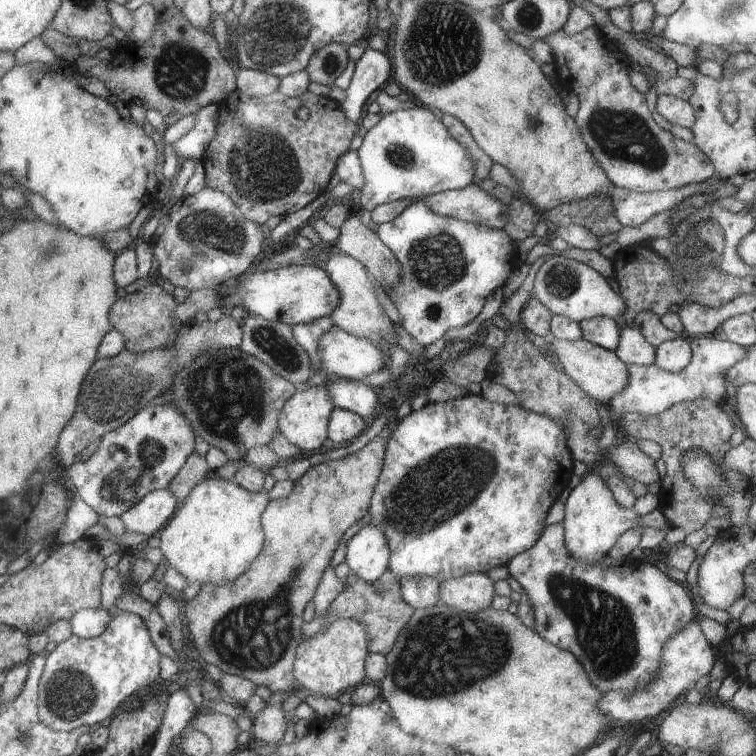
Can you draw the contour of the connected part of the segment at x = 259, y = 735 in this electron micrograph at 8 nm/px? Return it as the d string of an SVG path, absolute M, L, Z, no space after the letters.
M286 693L271 694L267 700L267 707L252 716L253 729L249 740L262 741L272 745L278 743L286 730L286 718L280 708L280 704L286 699Z

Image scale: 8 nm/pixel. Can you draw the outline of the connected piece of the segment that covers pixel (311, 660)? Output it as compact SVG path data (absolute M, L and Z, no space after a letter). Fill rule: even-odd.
M336 619L324 630L307 638L296 648L294 677L305 693L339 696L346 688L358 686L364 680L364 660L368 656L368 632L365 624L352 619Z

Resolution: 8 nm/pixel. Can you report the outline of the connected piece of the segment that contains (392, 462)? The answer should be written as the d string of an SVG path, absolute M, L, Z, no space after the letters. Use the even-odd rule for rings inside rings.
M472 393L446 402L428 402L420 410L412 411L402 418L390 434L384 466L369 508L371 524L378 526L384 532L392 548L388 572L394 573L399 579L426 576L436 577L442 582L461 577L466 573L488 573L492 568L504 566L517 554L532 548L547 526L545 520L551 506L573 476L572 466L575 464L572 464L572 451L568 450L569 439L566 429L567 426L562 421L555 421L549 415L526 410L520 405L493 403L482 394Z

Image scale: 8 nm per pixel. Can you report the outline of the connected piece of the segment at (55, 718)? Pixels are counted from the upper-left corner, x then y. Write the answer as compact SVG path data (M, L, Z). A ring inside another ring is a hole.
M128 611L113 618L100 636L83 639L73 634L65 642L52 644L46 653L38 693L40 717L55 731L104 724L130 694L158 680L158 660L160 654L150 640L144 620Z

